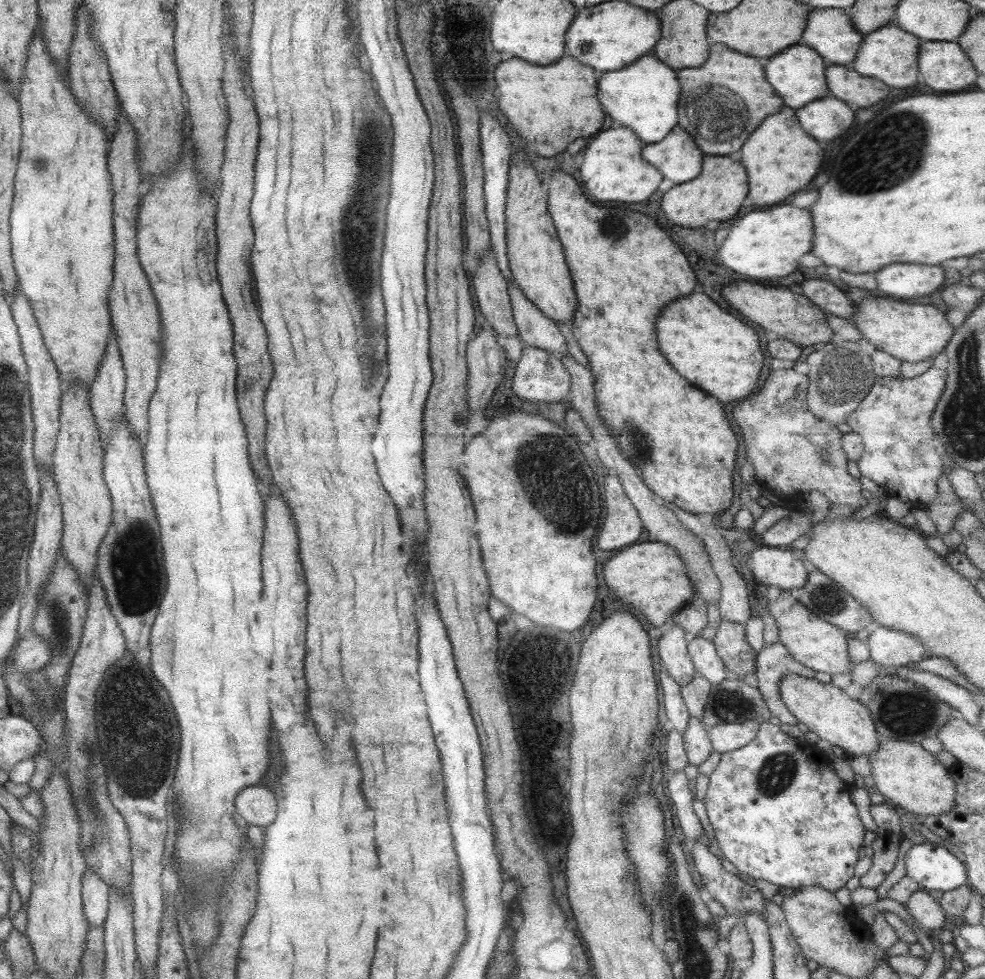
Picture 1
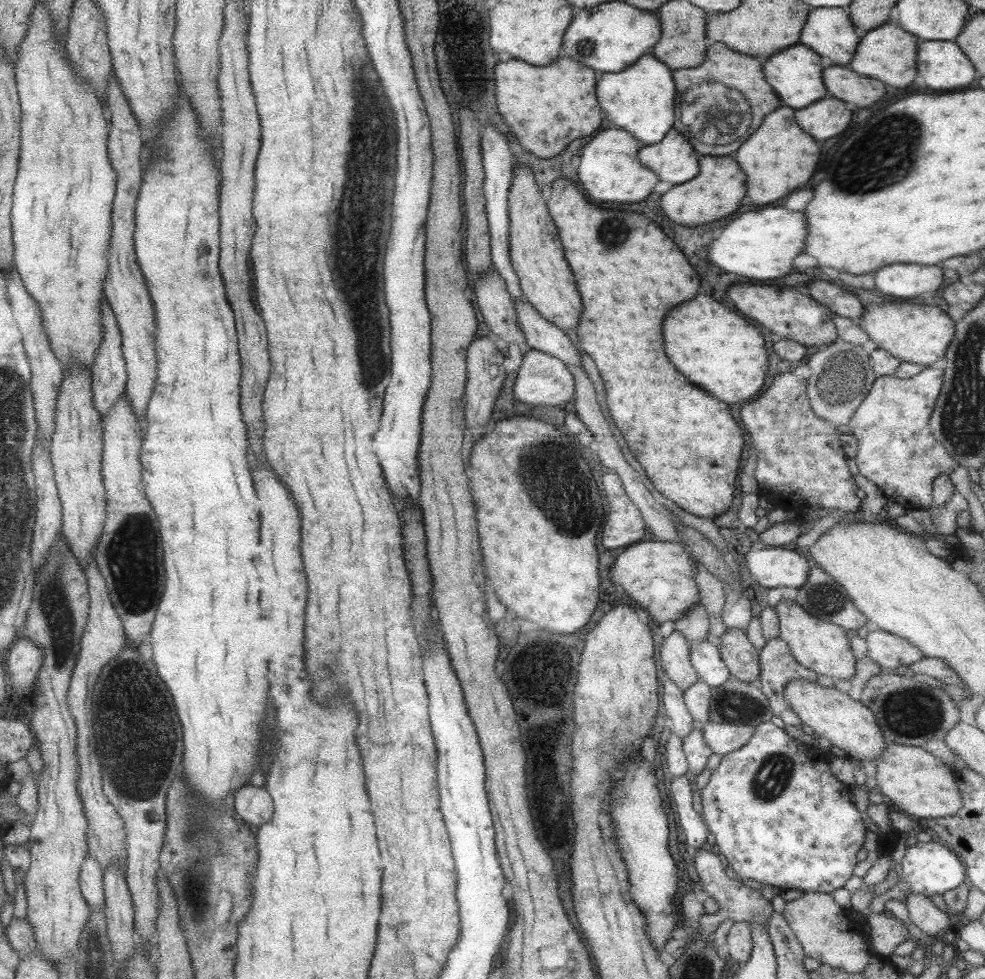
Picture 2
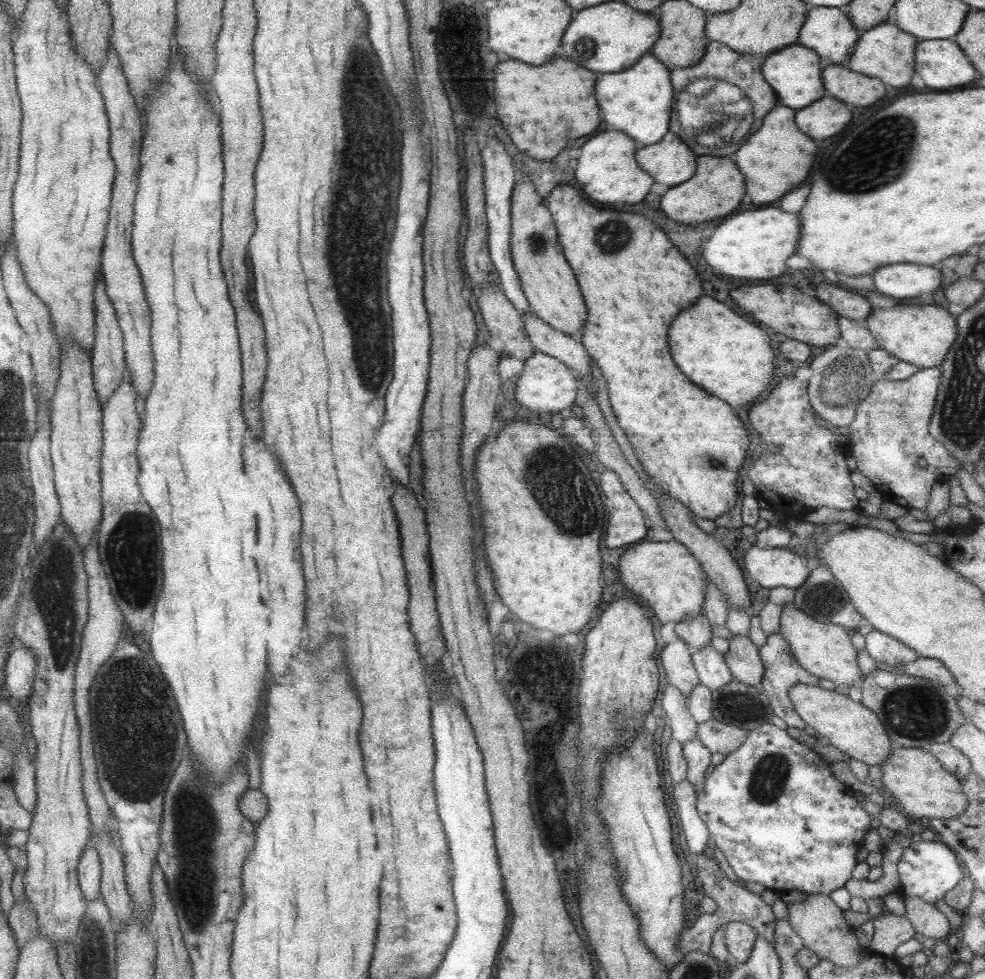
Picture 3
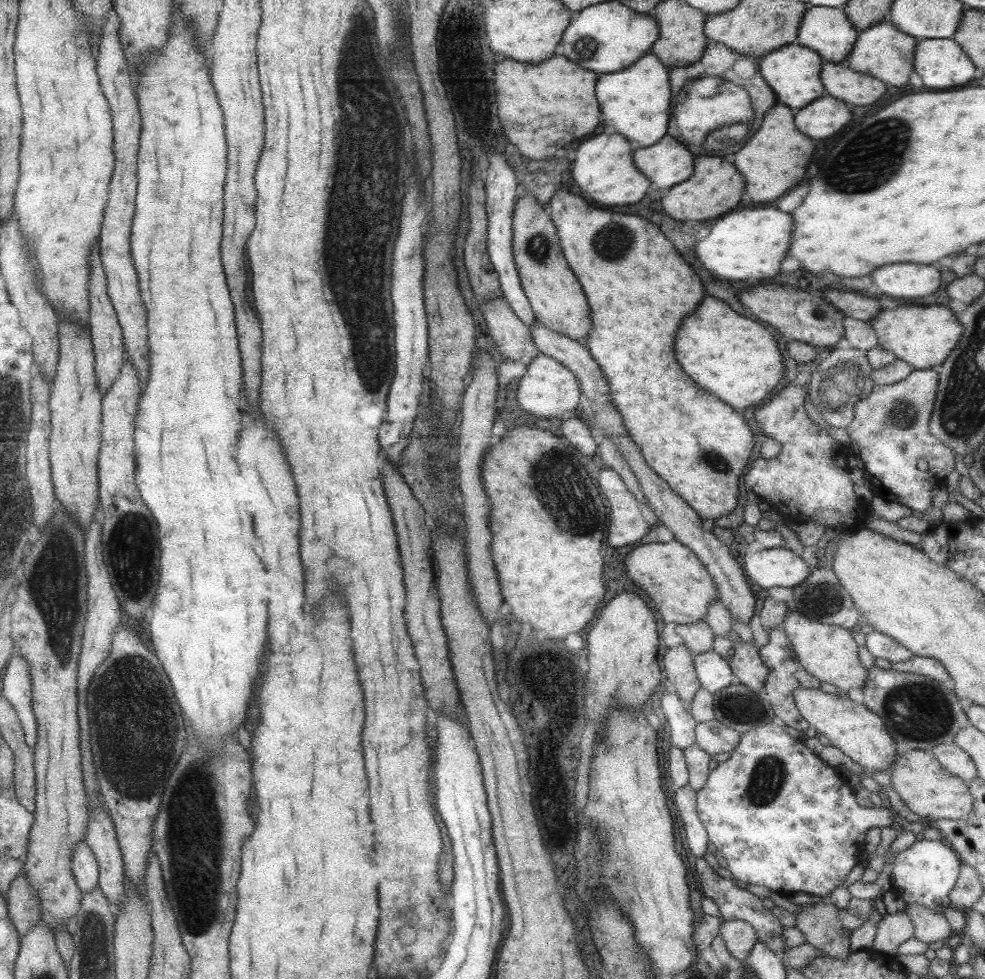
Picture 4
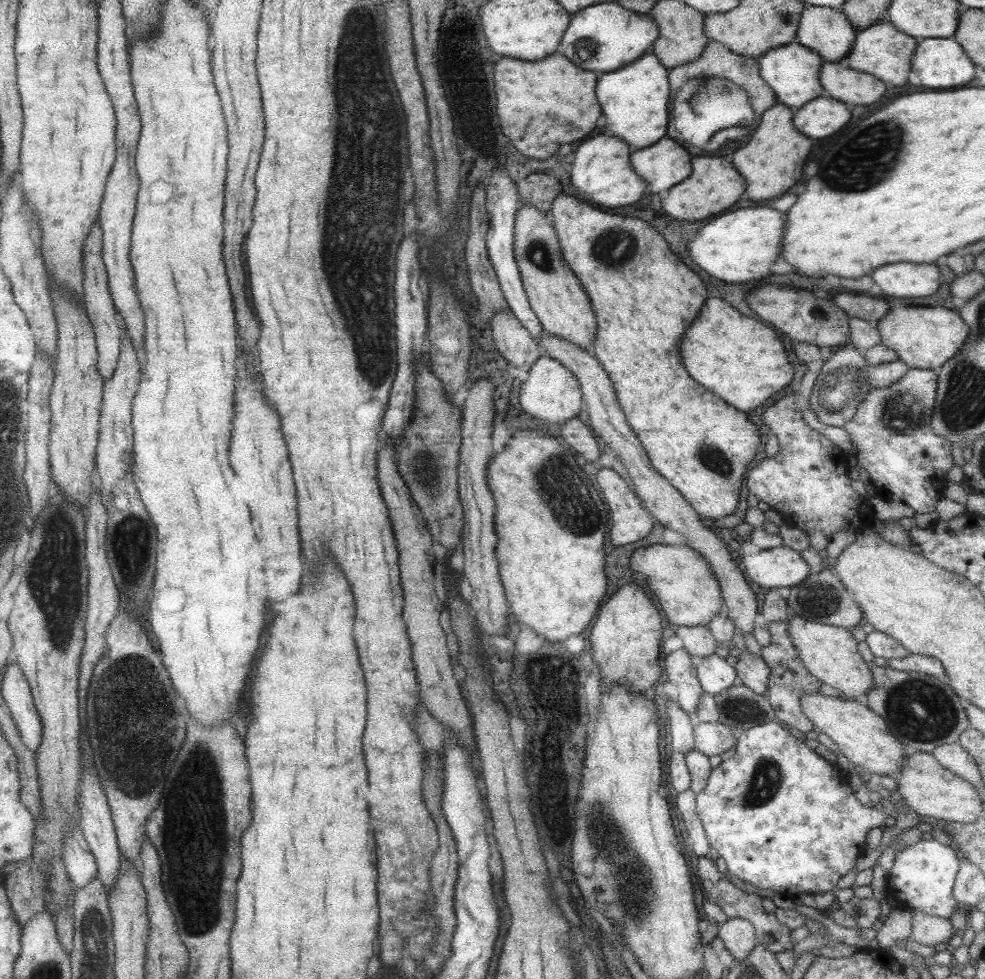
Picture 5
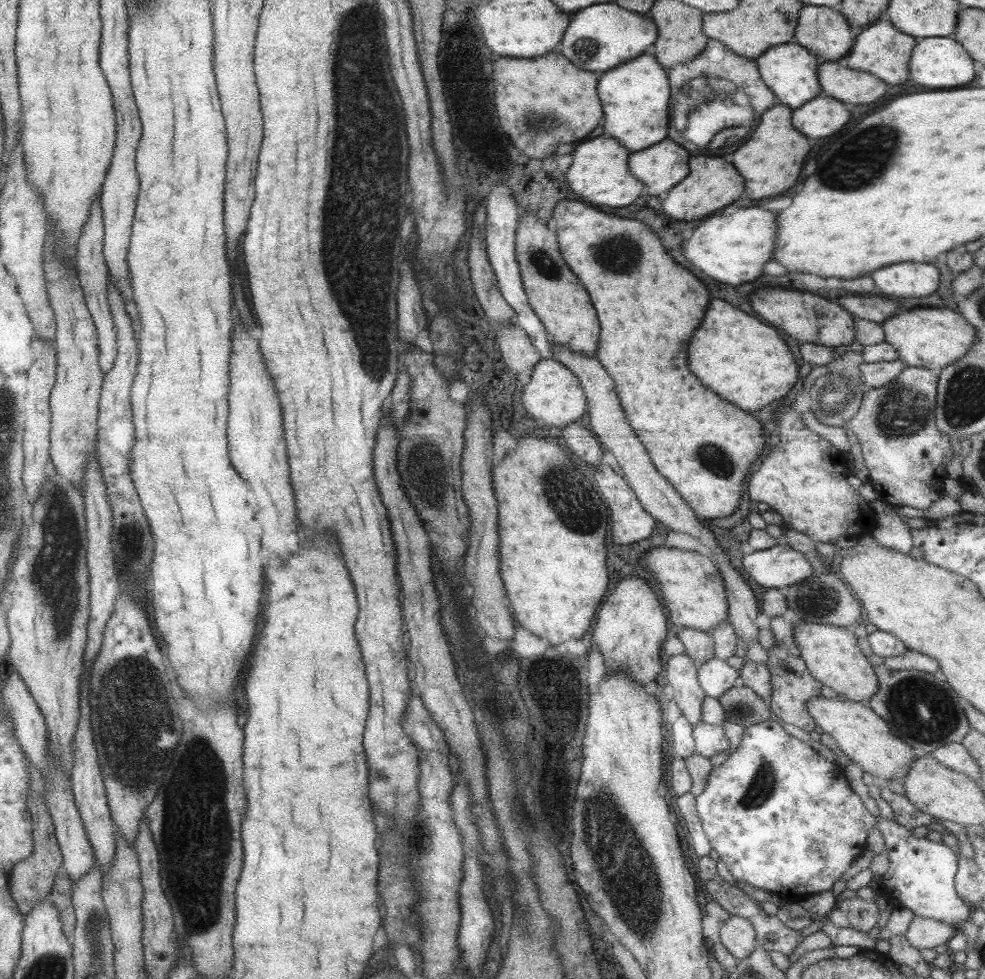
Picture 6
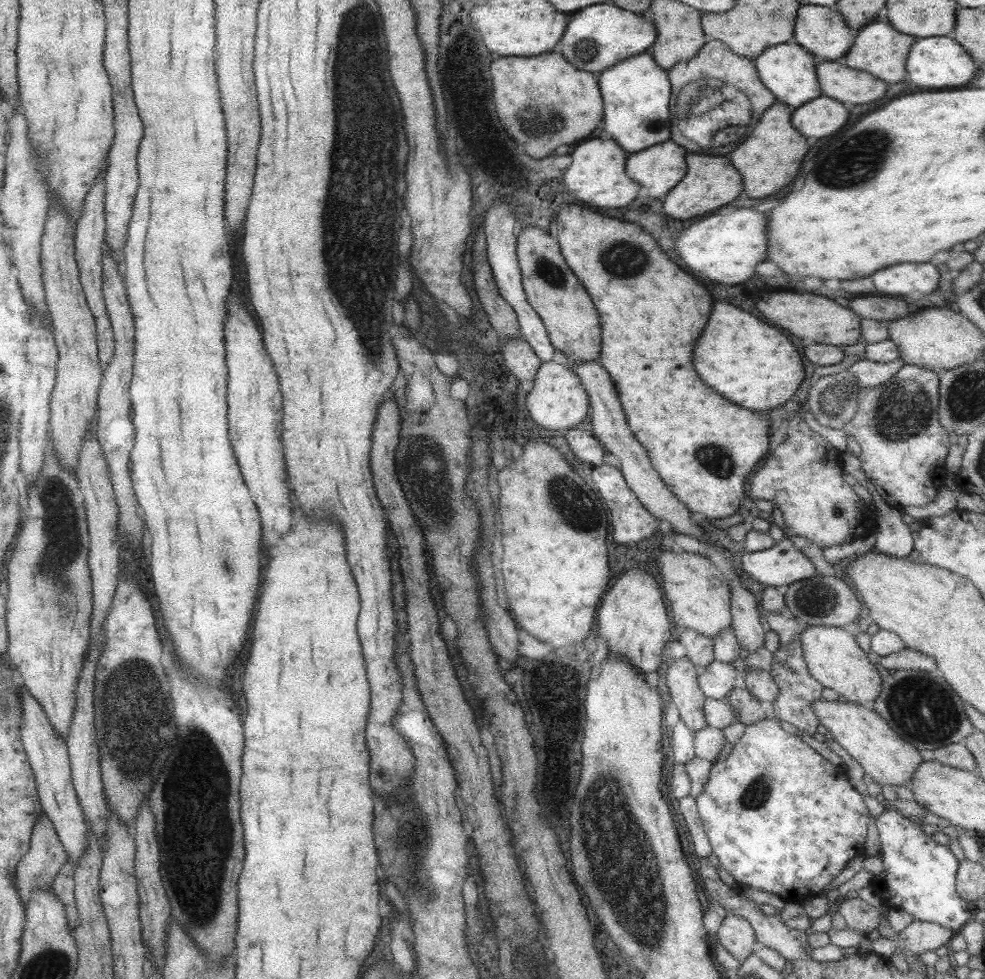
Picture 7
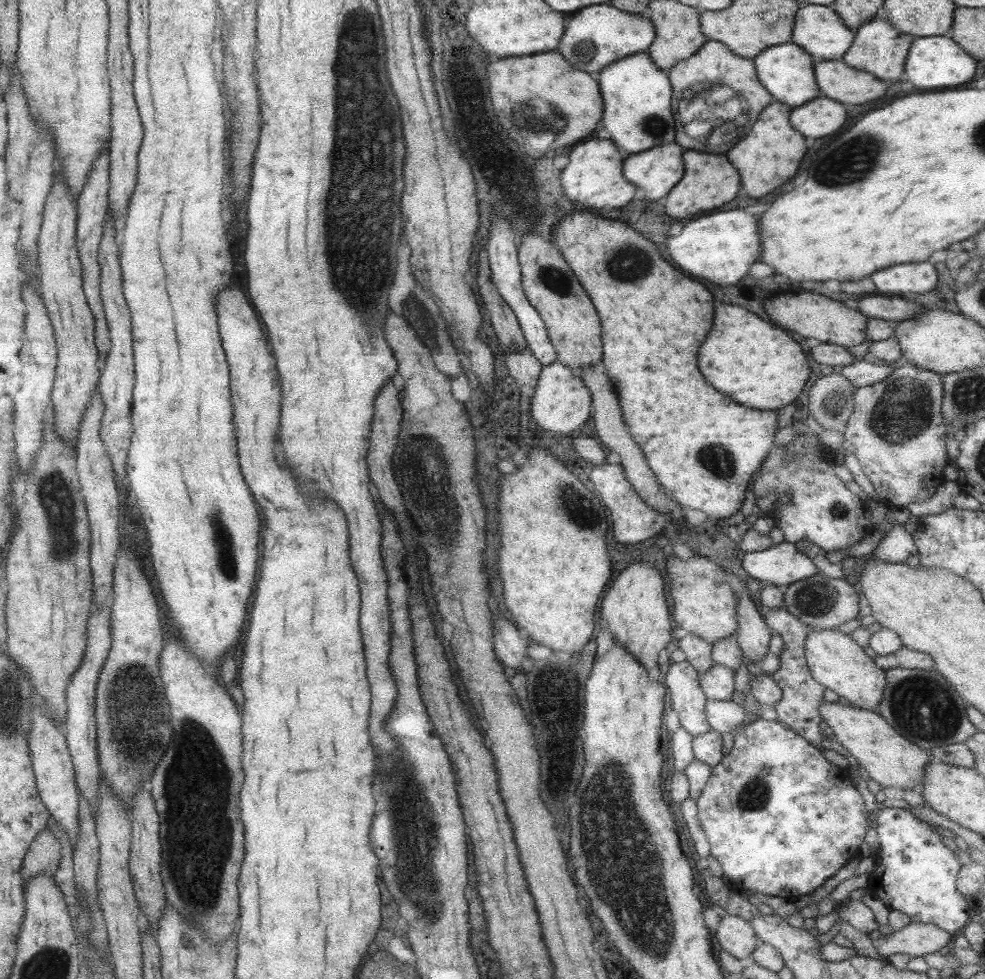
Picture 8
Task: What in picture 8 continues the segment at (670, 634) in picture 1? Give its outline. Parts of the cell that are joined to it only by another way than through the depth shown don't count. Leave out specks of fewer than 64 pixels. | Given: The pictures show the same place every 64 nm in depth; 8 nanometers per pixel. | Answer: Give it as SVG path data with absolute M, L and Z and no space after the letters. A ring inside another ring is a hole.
M683 660L683 662L672 663L664 677L665 687L669 690L671 708L678 714L678 722L692 737L706 733L710 726L706 721L704 713L706 696L698 683L698 673Z

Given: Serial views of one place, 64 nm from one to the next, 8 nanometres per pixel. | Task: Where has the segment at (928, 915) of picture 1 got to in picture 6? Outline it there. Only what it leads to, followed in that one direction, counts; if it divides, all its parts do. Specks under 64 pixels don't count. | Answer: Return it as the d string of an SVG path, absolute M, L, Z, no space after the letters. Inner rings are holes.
M914 916L903 936L916 949L935 948L939 944L947 944L956 930L950 924L932 918Z

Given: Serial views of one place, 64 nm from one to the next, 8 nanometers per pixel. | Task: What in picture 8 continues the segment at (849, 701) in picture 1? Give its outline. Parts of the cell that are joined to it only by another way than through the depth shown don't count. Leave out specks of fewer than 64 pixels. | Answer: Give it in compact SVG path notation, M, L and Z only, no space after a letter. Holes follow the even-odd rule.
M826 701L819 704L817 710L825 731L833 734L835 740L858 760L869 779L882 788L895 787L905 790L920 785L923 769L929 764L925 750L897 734L875 710L862 709L851 703L842 706L837 702Z

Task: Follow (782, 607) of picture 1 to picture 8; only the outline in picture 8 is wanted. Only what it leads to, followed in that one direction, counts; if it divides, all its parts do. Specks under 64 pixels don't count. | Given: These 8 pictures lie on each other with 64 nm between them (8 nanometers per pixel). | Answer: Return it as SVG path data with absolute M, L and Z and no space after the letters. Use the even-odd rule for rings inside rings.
M835 629L809 631L804 638L804 656L811 676L825 688L832 690L852 705L875 710L885 688L883 669L868 658L847 633Z

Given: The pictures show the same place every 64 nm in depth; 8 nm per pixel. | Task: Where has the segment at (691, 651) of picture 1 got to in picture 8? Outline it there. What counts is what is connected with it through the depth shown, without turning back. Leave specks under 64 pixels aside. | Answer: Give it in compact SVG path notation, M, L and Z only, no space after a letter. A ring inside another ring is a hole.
M713 664L707 672L698 673L698 683L707 699L729 701L734 691L734 672Z

